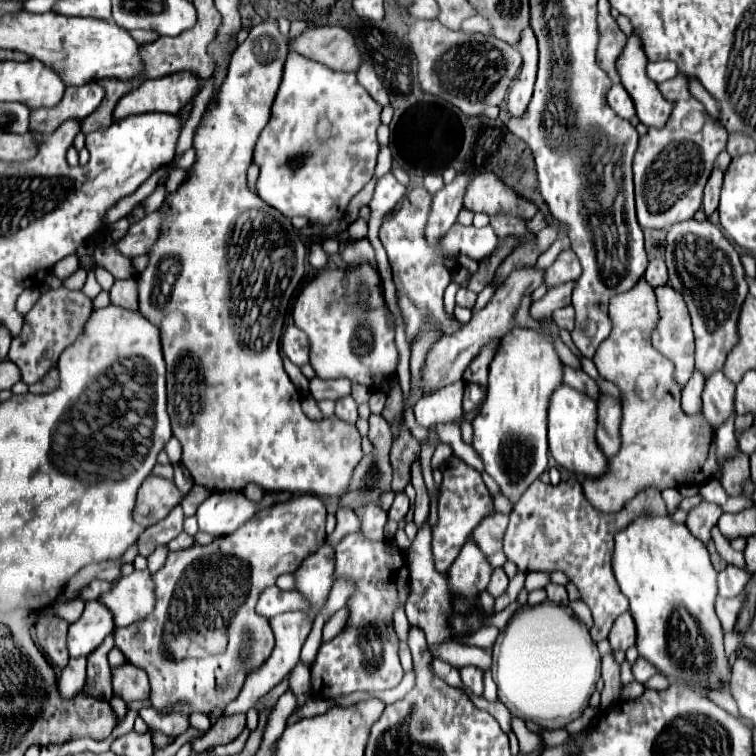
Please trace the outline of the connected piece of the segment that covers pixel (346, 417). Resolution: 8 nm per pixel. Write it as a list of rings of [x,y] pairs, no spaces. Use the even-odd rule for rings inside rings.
[[[345,395],[335,401],[335,415],[347,423],[357,421],[357,403],[353,401],[351,395]]]

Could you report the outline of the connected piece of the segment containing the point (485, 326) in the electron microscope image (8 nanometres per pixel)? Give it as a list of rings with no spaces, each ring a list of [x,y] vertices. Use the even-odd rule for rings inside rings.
[[[537,265],[515,267],[511,271],[511,275],[497,287],[497,291],[491,297],[491,301],[481,311],[475,311],[471,321],[461,331],[457,331],[451,337],[439,339],[431,347],[431,351],[427,353],[425,365],[421,367],[423,397],[431,395],[439,387],[445,387],[449,383],[461,381],[463,371],[467,369],[467,363],[471,363],[471,359],[481,351],[481,347],[485,343],[489,343],[491,339],[495,339],[495,337],[503,337],[507,331],[511,331],[511,327],[519,325],[519,327],[539,329],[539,323],[529,315],[529,307],[531,307],[531,293],[543,283],[543,277],[545,277],[545,269],[539,269]]]

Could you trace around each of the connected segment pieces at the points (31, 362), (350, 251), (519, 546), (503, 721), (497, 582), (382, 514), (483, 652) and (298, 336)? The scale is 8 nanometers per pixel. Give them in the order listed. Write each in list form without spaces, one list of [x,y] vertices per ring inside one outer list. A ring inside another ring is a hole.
[[[59,287],[41,295],[35,307],[25,315],[23,331],[11,341],[9,349],[9,359],[21,369],[21,381],[25,381],[27,385],[41,381],[43,375],[57,365],[57,359],[63,349],[67,349],[79,337],[91,311],[93,303],[81,291],[69,291]]]
[[[367,237],[348,245],[342,252],[341,257],[347,264],[367,260],[377,268],[375,251]]]
[[[537,479],[515,503],[503,551],[523,573],[563,571],[577,585],[581,599],[593,611],[595,625],[591,627],[591,635],[595,641],[601,641],[609,635],[613,621],[629,609],[629,601],[621,593],[611,567],[615,531],[621,531],[641,515],[653,517],[659,513],[667,515],[669,511],[657,489],[641,491],[619,513],[601,513],[585,499],[577,481],[571,479],[559,485],[547,485]]]
[[[465,689],[465,693],[469,693],[469,699],[471,699],[477,707],[481,707],[481,709],[487,711],[487,713],[491,713],[491,715],[499,721],[499,725],[501,725],[501,729],[503,729],[505,733],[511,733],[511,713],[509,713],[509,709],[507,709],[501,701],[489,703],[485,697],[477,697],[477,695],[473,695],[469,689]]]
[[[495,569],[495,571],[493,571],[493,577],[491,577],[491,583],[489,583],[487,589],[489,589],[489,593],[491,593],[493,597],[499,597],[499,595],[505,593],[507,585],[509,585],[509,579],[507,579],[505,571],[503,571],[503,569]]]
[[[371,505],[371,507],[361,507],[357,511],[359,519],[361,519],[361,531],[369,537],[369,539],[383,539],[383,527],[387,523],[387,511],[381,509],[379,505]]]
[[[447,641],[443,645],[437,647],[429,647],[433,657],[443,659],[447,663],[451,663],[453,667],[465,667],[465,665],[475,665],[485,669],[491,669],[491,649],[481,649],[481,647],[469,647],[469,645],[461,645],[455,641]]]
[[[289,325],[285,329],[283,339],[281,339],[281,349],[295,365],[301,367],[309,363],[309,337],[295,325]]]

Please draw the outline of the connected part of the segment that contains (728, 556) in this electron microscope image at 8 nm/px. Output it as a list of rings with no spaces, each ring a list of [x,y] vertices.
[[[717,525],[711,529],[711,537],[713,537],[715,545],[717,545],[717,553],[719,553],[727,563],[731,563],[731,565],[739,565],[739,567],[745,567],[745,563],[743,563],[743,555],[741,555],[739,551],[735,551],[735,549],[729,545],[729,541],[721,535],[721,531],[719,531]]]

